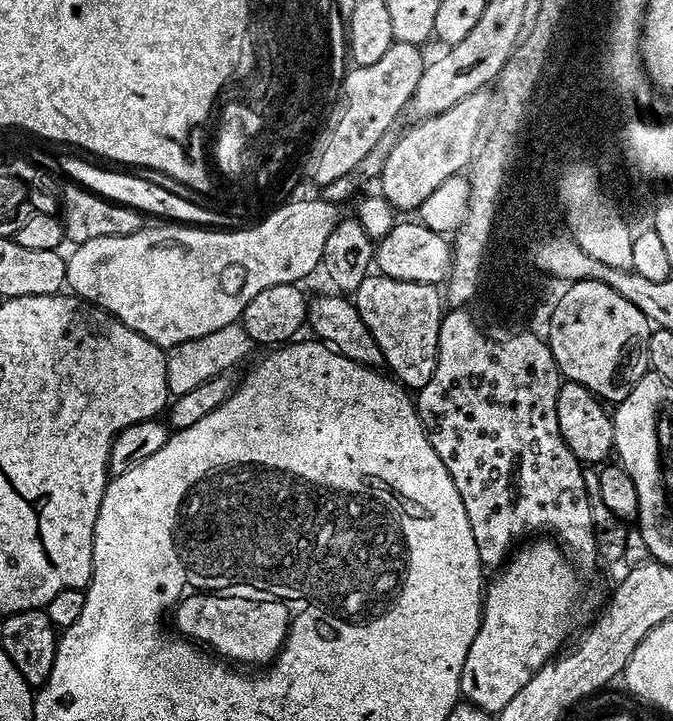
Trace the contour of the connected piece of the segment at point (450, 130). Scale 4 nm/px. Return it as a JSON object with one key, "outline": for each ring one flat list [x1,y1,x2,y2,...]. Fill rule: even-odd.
{"outline":[[482,90,475,92,442,114,413,123,391,148,382,164,380,184,383,196,393,206,415,210,446,178,459,175,471,165,486,116,486,94]]}

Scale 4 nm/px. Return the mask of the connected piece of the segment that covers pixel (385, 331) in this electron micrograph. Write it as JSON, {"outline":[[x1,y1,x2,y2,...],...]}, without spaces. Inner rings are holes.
{"outline":[[370,274,362,278,354,303,362,322,366,322,366,330,374,334,374,342,378,342,378,350,382,350,387,371,405,389,419,390,426,386,436,369,438,334,446,311,441,289,435,284]]}

